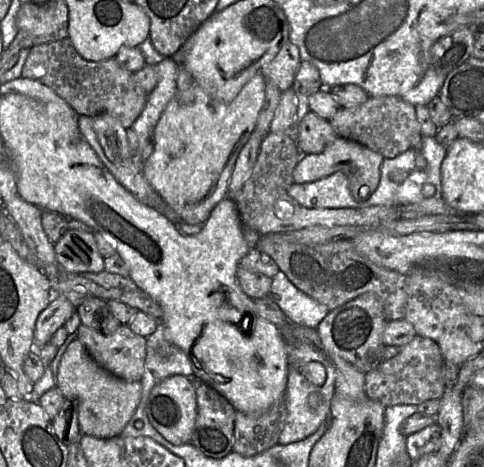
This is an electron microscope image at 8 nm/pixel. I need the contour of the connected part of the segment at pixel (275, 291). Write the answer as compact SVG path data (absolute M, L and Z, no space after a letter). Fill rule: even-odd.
M281 270L273 277L270 295L293 324L317 328L328 308L301 291Z

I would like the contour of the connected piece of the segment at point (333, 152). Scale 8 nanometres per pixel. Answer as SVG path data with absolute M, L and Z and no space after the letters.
M337 137L324 149L323 152L302 155L293 171L293 181L295 183L314 182L335 172L342 171L348 179L350 191L353 197L358 201L365 201L378 187L380 168L383 160L383 155L362 144Z

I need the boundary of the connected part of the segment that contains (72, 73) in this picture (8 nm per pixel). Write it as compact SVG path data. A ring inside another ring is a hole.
M69 39L36 44L22 69L22 77L36 80L52 89L65 100L78 115L110 114L127 129L142 113L149 93L139 87L133 73L114 59L90 61L84 59Z

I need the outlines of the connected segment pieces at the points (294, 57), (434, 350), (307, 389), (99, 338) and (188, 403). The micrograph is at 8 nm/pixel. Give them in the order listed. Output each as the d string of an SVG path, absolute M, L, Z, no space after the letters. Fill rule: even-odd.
M287 41L276 56L260 72L275 84L281 92L292 87L301 59L298 47Z
M416 335L412 341L400 347L401 351L396 356L381 361L366 374L364 386L367 397L385 408L440 399L446 385L443 377L444 359L437 343L428 337Z
M283 335L288 344L288 379L285 390L287 414L285 424L279 436L280 444L286 445L301 441L317 431L325 422L331 408L331 399L335 393L336 369L328 357L320 350L316 350L307 343L303 343ZM318 362L326 370L323 385L316 386L307 378L307 364Z
M80 324L75 334L89 355L105 370L125 381L141 380L146 359L146 337L135 334L127 324L120 324L110 335Z
M172 375L161 380L149 393L146 415L151 425L170 443L191 443L196 421L196 393L188 376Z

